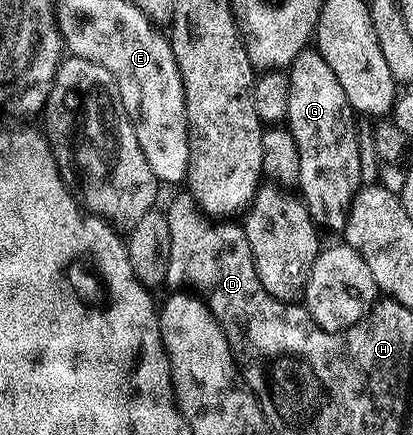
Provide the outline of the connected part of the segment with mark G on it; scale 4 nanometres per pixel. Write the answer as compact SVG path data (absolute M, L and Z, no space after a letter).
M305 48L292 61L287 71L290 104L286 128L294 136L300 161L299 189L304 189L303 199L311 207L317 223L343 231L346 212L352 209L356 193L362 188L360 168L360 135L356 130L357 111L352 109L352 99L334 76L334 68L315 48Z

